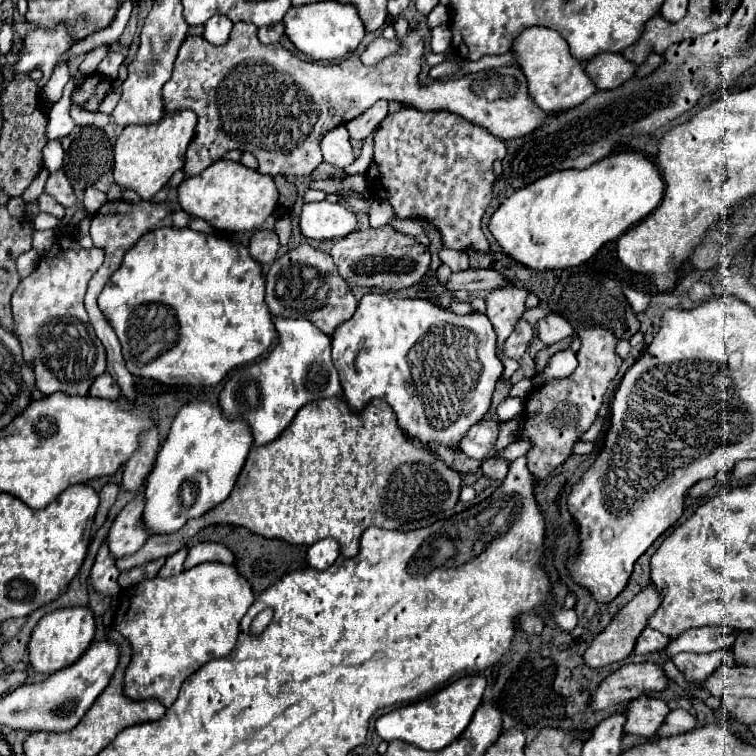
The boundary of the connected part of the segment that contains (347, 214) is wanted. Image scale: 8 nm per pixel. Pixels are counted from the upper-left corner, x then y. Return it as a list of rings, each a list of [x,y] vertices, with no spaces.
[[[309,202],[299,216],[301,234],[313,240],[335,240],[353,232],[357,216],[343,204],[333,202]]]

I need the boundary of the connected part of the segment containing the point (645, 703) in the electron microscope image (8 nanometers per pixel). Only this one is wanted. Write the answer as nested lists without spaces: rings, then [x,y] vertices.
[[[639,698],[627,704],[621,710],[627,718],[623,730],[629,734],[641,734],[641,736],[653,736],[659,726],[663,724],[665,716],[669,714],[669,708],[663,700],[659,698]]]

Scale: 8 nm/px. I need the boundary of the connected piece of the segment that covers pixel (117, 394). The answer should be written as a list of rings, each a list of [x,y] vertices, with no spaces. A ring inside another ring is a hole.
[[[105,372],[101,374],[101,378],[97,378],[89,390],[91,396],[95,398],[105,398],[105,400],[117,400],[121,398],[121,388],[117,386],[117,382],[113,382],[113,378]]]

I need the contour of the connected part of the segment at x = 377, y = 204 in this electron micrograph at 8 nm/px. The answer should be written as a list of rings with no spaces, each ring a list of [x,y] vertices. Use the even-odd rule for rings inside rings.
[[[371,198],[371,214],[369,214],[369,224],[371,224],[371,226],[381,226],[381,224],[387,224],[391,218],[395,218],[395,216],[393,216],[393,210],[391,210],[389,202]]]

